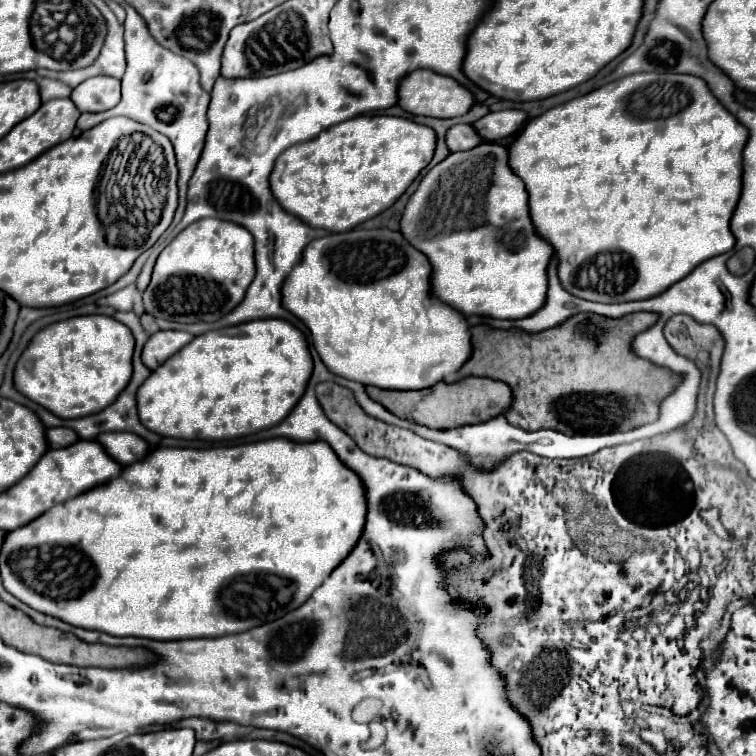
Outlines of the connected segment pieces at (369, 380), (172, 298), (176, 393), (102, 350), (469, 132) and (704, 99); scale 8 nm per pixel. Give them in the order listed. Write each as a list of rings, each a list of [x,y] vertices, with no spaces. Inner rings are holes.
[[[352,229],[348,233],[332,233],[332,235],[310,241],[308,247],[304,247],[300,263],[296,267],[292,267],[292,271],[286,275],[280,293],[282,293],[282,307],[288,309],[292,315],[296,315],[308,327],[310,337],[312,337],[312,345],[318,351],[322,363],[328,367],[328,371],[332,371],[338,377],[358,381],[358,383],[364,383],[364,385],[404,391],[404,389],[424,389],[424,387],[430,387],[430,385],[442,381],[444,375],[450,375],[456,369],[460,369],[472,353],[470,325],[468,325],[466,317],[460,315],[458,311],[450,309],[442,301],[434,299],[430,295],[430,281],[428,279],[430,279],[428,259],[418,249],[414,249],[398,231],[390,231],[390,229],[372,229],[372,231]]]
[[[200,219],[180,231],[160,253],[152,279],[142,295],[146,313],[178,323],[218,321],[242,299],[256,275],[254,239],[232,221]]]
[[[256,319],[208,331],[184,345],[140,385],[138,415],[144,427],[176,439],[226,441],[280,423],[298,403],[312,375],[304,335],[284,319]]]
[[[106,315],[72,317],[40,329],[20,355],[14,387],[30,401],[60,419],[76,419],[102,411],[120,395],[132,377],[134,339],[128,327]]]
[[[458,123],[458,125],[450,127],[448,133],[446,133],[446,145],[448,145],[450,151],[468,151],[468,149],[480,145],[480,143],[482,143],[482,139],[474,131],[472,125]]]
[[[636,73],[616,79],[600,89],[594,89],[586,95],[570,99],[558,107],[552,107],[540,117],[530,119],[524,131],[520,131],[520,135],[508,147],[508,165],[526,185],[530,199],[528,201],[530,219],[536,227],[536,233],[552,245],[554,255],[558,257],[560,285],[580,299],[598,301],[598,303],[624,303],[624,301],[638,301],[660,295],[672,283],[684,279],[684,275],[688,275],[702,261],[726,253],[734,247],[736,241],[730,231],[730,217],[740,197],[742,151],[746,141],[748,141],[746,127],[742,127],[734,119],[734,115],[730,115],[720,105],[720,101],[708,91],[704,79],[694,75],[678,75],[678,73]]]

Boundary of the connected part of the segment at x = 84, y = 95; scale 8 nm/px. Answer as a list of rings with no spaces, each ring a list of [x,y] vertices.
[[[92,77],[74,89],[70,99],[82,113],[108,111],[120,101],[120,81],[112,77]]]

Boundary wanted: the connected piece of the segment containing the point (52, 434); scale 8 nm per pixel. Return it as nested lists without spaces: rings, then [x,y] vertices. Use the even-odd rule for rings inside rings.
[[[52,427],[46,429],[46,443],[50,449],[62,449],[78,441],[78,435],[68,427]]]

